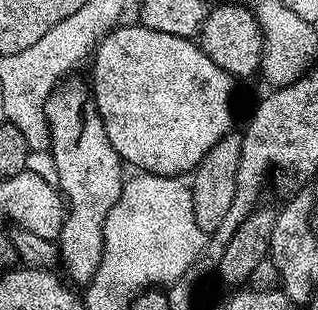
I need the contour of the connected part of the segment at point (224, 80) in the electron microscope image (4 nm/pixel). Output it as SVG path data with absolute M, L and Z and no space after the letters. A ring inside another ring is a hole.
M140 22L133 23L115 28L114 31L106 33L98 41L92 53L92 61L94 60L94 80L92 79L94 101L98 104L98 113L104 122L108 140L112 142L112 146L118 151L118 157L122 161L129 167L131 164L134 170L151 172L157 176L182 178L193 173L204 158L204 154L208 154L208 150L212 150L212 146L216 146L216 142L220 142L220 138L224 138L231 131L230 123L234 120L234 112L230 109L230 99L234 96L236 80L231 73L224 71L220 66L216 66L212 62L212 58L208 58L208 54L204 54L204 50L193 39L176 34L160 34L160 30L148 30Z

